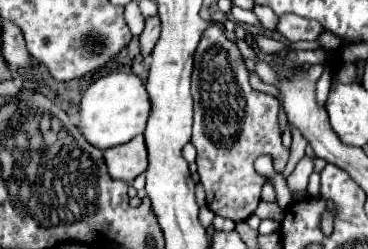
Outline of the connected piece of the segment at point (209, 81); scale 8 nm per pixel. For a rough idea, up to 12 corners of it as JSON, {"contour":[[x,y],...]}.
{"contour":[[208,27],[196,49],[192,145],[214,215],[258,207],[278,99],[250,87],[238,47]]}

